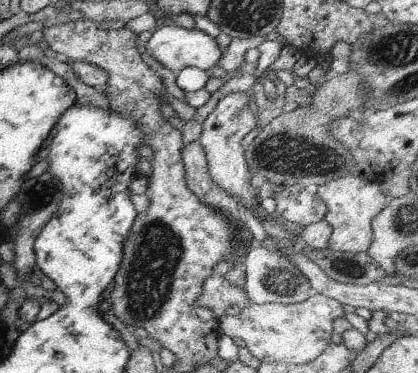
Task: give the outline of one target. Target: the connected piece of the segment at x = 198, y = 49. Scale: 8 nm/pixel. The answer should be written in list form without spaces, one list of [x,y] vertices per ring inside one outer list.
[[[170,22],[156,29],[146,45],[151,56],[175,73],[188,67],[207,72],[225,53],[215,38],[201,30],[188,30]]]

